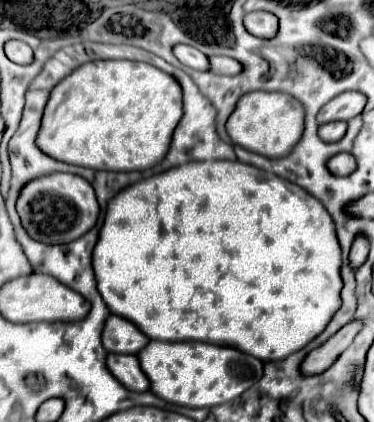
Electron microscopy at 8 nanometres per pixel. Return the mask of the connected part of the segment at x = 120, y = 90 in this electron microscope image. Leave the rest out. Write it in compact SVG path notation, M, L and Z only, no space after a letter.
M91 61L51 91L37 145L49 157L71 165L141 171L163 161L181 117L183 93L175 77L149 63Z

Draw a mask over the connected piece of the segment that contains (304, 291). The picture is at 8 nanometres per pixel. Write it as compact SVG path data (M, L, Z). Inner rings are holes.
M191 161L187 165L179 165L161 175L139 181L117 193L107 205L105 223L93 249L93 269L97 277L97 289L111 313L127 317L131 323L143 329L147 337L157 341L219 343L241 349L243 353L259 357L261 361L281 361L283 357L301 351L329 325L335 311L341 307L341 245L335 233L335 223L331 215L327 215L327 209L323 209L321 201L311 197L299 185L241 161Z

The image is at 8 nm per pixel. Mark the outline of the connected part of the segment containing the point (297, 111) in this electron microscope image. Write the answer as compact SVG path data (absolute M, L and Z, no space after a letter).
M253 91L241 97L235 111L227 121L227 133L235 145L241 145L247 151L259 153L263 157L285 157L297 145L303 135L303 121L305 109L299 101L287 93L267 93L267 91Z

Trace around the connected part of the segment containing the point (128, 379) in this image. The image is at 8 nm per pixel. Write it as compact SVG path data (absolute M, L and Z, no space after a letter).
M109 353L107 355L107 367L115 375L115 379L125 385L129 391L149 391L149 381L147 375L143 373L137 355L119 355L119 353Z

